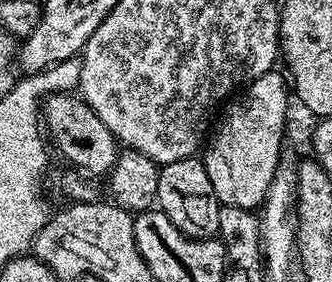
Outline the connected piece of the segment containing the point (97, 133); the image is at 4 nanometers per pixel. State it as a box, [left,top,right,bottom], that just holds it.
[42,93,117,177]

